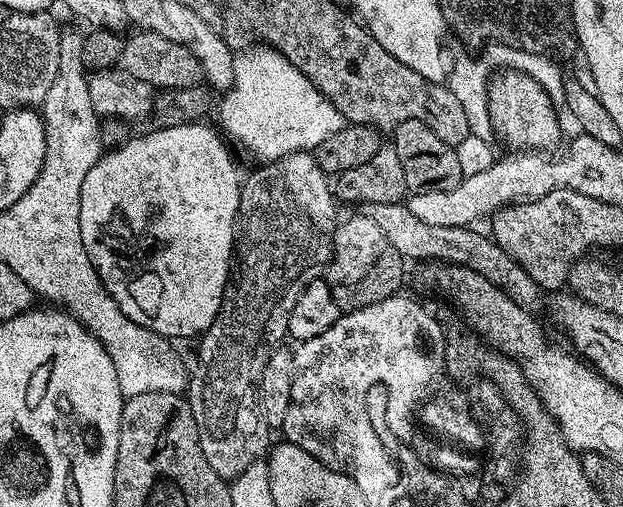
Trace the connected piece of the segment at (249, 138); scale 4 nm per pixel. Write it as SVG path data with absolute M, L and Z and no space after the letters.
M256 46L254 48L256 49L254 49L252 52L250 52L251 50L246 50L246 51L243 51L241 54L235 55L235 58L234 58L234 84L232 85L231 88L225 89L225 92L223 95L226 97L224 97L222 100L222 128L223 129L221 128L221 131L225 133L225 135L229 137L231 141L233 141L232 139L234 139L236 143L243 144L243 146L246 147L248 151L255 152L255 154L258 155L260 158L259 161L269 162L271 160L279 160L280 158L284 158L285 156L287 156L288 154L292 154L293 152L309 152L313 149L316 149L320 146L320 142L324 142L324 138L332 138L332 134L336 134L336 130L340 130L341 128L344 127L344 121L342 119L342 115L338 113L338 111L336 110L336 106L332 106L330 100L327 99L327 97L323 95L321 91L319 91L318 87L314 85L314 83L310 81L310 79L307 78L306 75L304 75L300 70L296 70L296 66L292 66L292 62L288 62L287 60L283 58L282 55L280 55L279 52L275 52L272 48L268 46L262 46L262 47Z

